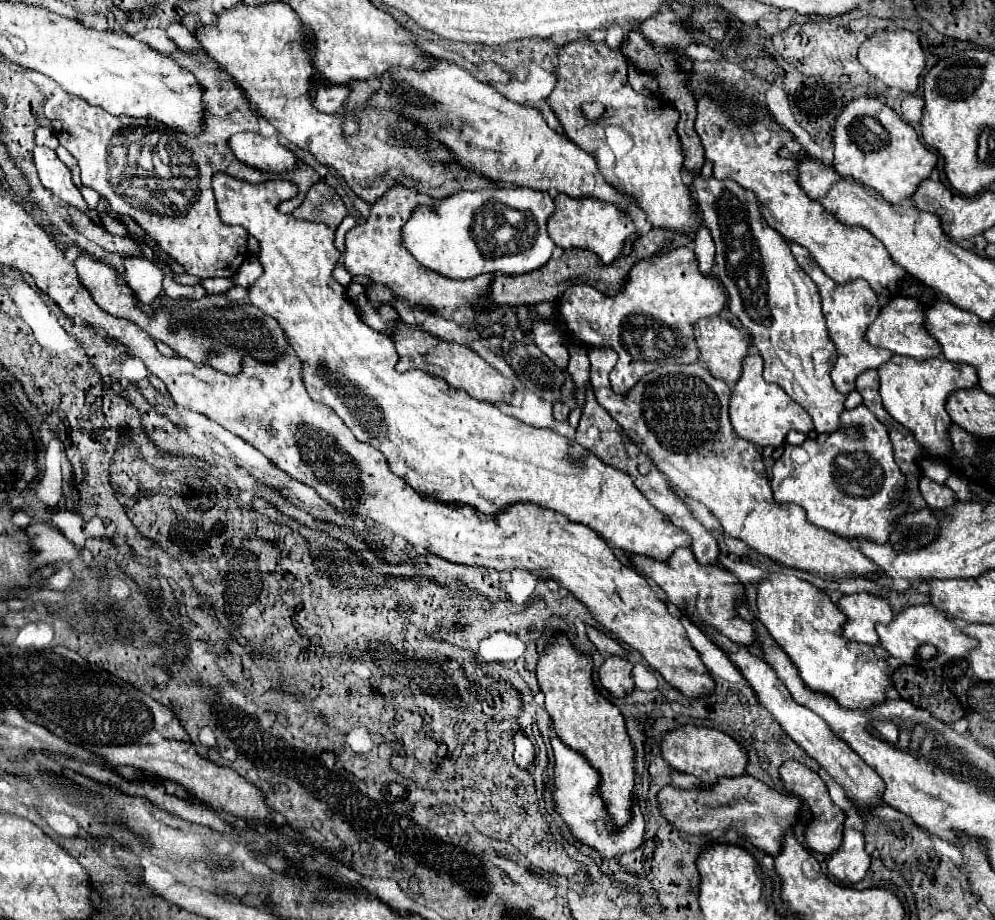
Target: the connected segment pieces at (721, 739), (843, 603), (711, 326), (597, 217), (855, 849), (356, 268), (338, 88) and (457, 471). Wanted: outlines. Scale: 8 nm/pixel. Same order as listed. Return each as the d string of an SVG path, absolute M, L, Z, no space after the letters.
M685 725L667 733L663 739L663 759L673 769L699 777L705 785L715 785L721 777L745 775L745 767L749 763L747 751L733 737L723 731L697 725Z
M855 593L843 595L837 607L847 615L847 623L843 627L843 635L851 641L877 645L879 635L875 631L877 623L891 623L893 611L889 603L871 593Z
M719 315L719 317L699 319L697 327L695 327L695 339L697 339L697 345L701 349L701 359L707 363L707 369L713 371L713 375L723 379L725 383L735 385L741 377L743 359L749 355L749 347L751 347L749 331L733 327L727 317Z
M559 193L555 197L555 207L557 207L557 211L553 213L553 217L547 223L549 237L555 241L555 245L559 245L563 249L581 247L581 249L593 251L595 255L599 255L599 259L605 265L613 263L621 255L625 241L633 233L637 233L631 217L625 215L623 211L619 211L619 207L613 203L605 203L605 201L599 201L593 197L573 199L565 193Z
M845 829L843 843L837 853L831 855L827 867L829 873L845 885L859 883L869 871L871 855L865 851L865 837L861 831Z
M395 185L381 201L371 205L371 217L359 225L353 227L347 233L345 239L345 257L343 265L351 275L367 275L375 283L381 283L391 289L393 295L409 301L411 305L423 305L433 307L435 313L439 313L447 321L455 321L459 327L477 331L479 337L495 337L501 333L495 333L495 325L479 325L477 317L487 315L495 309L495 303L489 299L493 273L477 275L473 279L455 281L449 279L437 271L431 271L423 267L403 245L403 225L409 221L411 213L417 207L429 207L433 205L433 199L427 195L419 195L413 189L407 189L403 185Z
M317 85L313 89L313 103L323 113L345 113L345 101L351 89L347 85Z
M217 173L213 177L213 189L221 221L227 225L241 225L259 239L259 261L265 273L249 289L249 301L267 315L273 315L289 335L289 343L293 343L293 351L301 357L305 367L303 381L309 397L331 407L357 441L379 449L385 455L391 473L407 481L417 493L441 501L469 503L491 515L517 501L529 501L591 527L599 537L627 553L659 561L667 561L677 547L691 547L689 533L675 527L661 511L657 511L633 485L629 475L601 463L601 459L591 451L585 451L577 441L505 415L495 405L477 401L427 371L409 369L407 373L397 373L395 365L399 357L389 335L367 327L359 317L357 307L343 295L345 287L333 279L333 269L341 259L341 253L333 245L335 233L329 231L325 223L305 223L303 219L293 219L291 215L281 215L277 211L281 201L297 195L297 187L291 181L267 179L253 185Z

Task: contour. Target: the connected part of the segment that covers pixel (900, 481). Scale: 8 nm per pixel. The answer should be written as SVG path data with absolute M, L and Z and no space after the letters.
M859 405L857 409L845 411L841 417L847 425L859 423L865 439L853 441L843 431L835 431L825 443L813 439L807 439L801 445L787 443L785 453L773 465L773 497L779 503L801 505L813 525L829 529L841 537L867 537L877 543L887 543L893 523L911 507L905 501L901 501L899 507L893 507L893 501L907 493L905 475L893 459L893 447L885 427L869 409Z

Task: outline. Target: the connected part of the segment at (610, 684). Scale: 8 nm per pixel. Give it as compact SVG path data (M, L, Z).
M615 655L607 657L599 669L599 681L611 695L625 697L635 689L631 669L633 669L633 663L629 659L615 657Z

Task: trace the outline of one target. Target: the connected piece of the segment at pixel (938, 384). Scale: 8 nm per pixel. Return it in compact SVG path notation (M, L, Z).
M895 355L887 365L881 365L879 367L879 379L881 379L881 397L883 397L883 407L885 411L897 421L901 423L903 427L907 427L913 435L915 435L915 441L923 447L925 457L933 459L933 461L943 461L949 453L951 453L951 441L949 441L949 425L951 425L951 419L945 411L945 403L947 403L947 397L953 393L953 391L959 391L959 389L973 389L979 385L979 377L977 377L977 371L965 363L951 363L951 361L945 361L945 359L927 359L927 361L915 361L915 359L909 359L909 357L901 357L901 355Z

